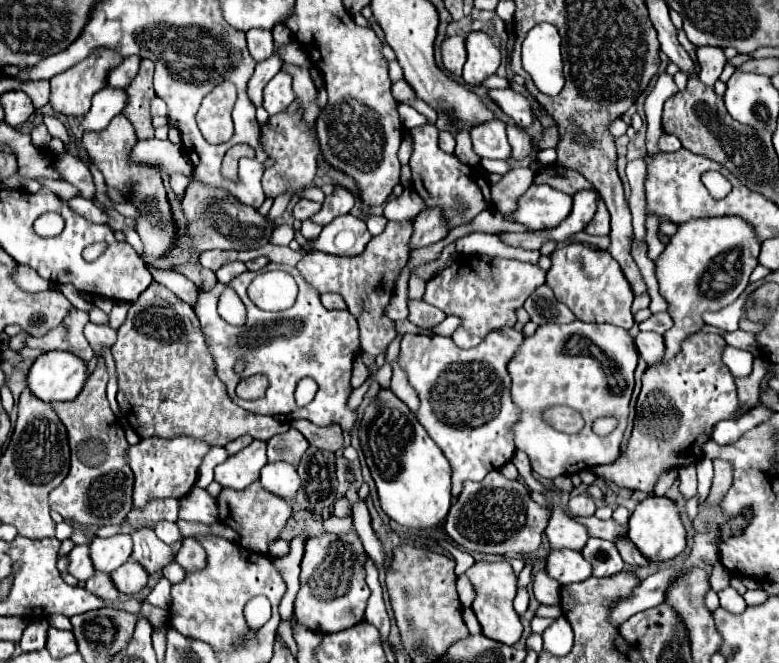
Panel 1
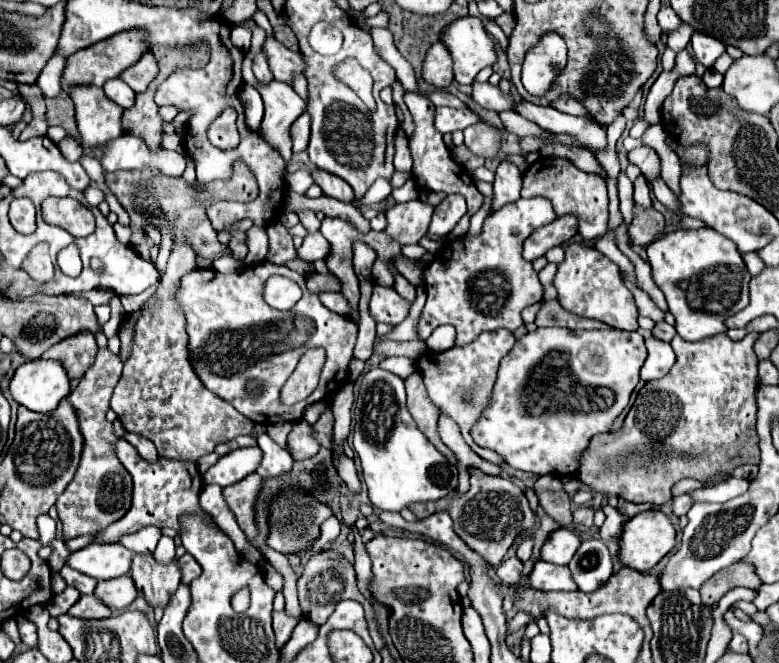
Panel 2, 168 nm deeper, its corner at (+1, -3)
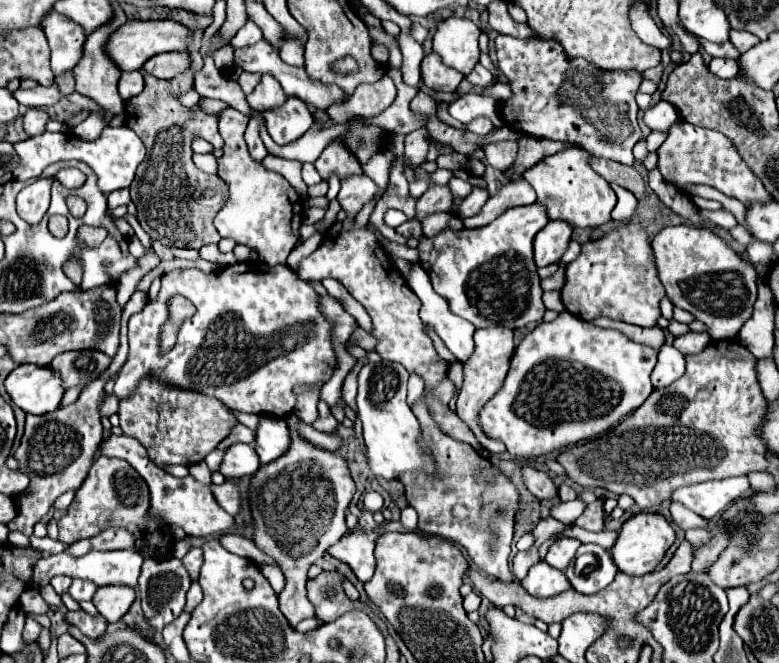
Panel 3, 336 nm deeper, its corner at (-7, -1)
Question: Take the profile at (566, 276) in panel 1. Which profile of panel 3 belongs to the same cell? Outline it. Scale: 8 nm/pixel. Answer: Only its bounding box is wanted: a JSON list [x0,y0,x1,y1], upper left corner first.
[561,224,665,328]

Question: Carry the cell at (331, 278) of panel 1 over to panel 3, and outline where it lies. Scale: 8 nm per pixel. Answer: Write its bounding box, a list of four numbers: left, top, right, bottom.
[417,186,453,220]

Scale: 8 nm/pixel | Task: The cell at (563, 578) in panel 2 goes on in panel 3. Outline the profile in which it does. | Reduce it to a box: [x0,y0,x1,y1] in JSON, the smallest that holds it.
[521,560,571,598]

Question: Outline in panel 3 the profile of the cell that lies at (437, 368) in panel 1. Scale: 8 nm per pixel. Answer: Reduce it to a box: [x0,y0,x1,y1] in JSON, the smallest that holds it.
[457,326,515,454]

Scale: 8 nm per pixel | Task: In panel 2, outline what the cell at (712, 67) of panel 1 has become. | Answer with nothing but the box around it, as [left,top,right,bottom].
[691,32,725,68]

